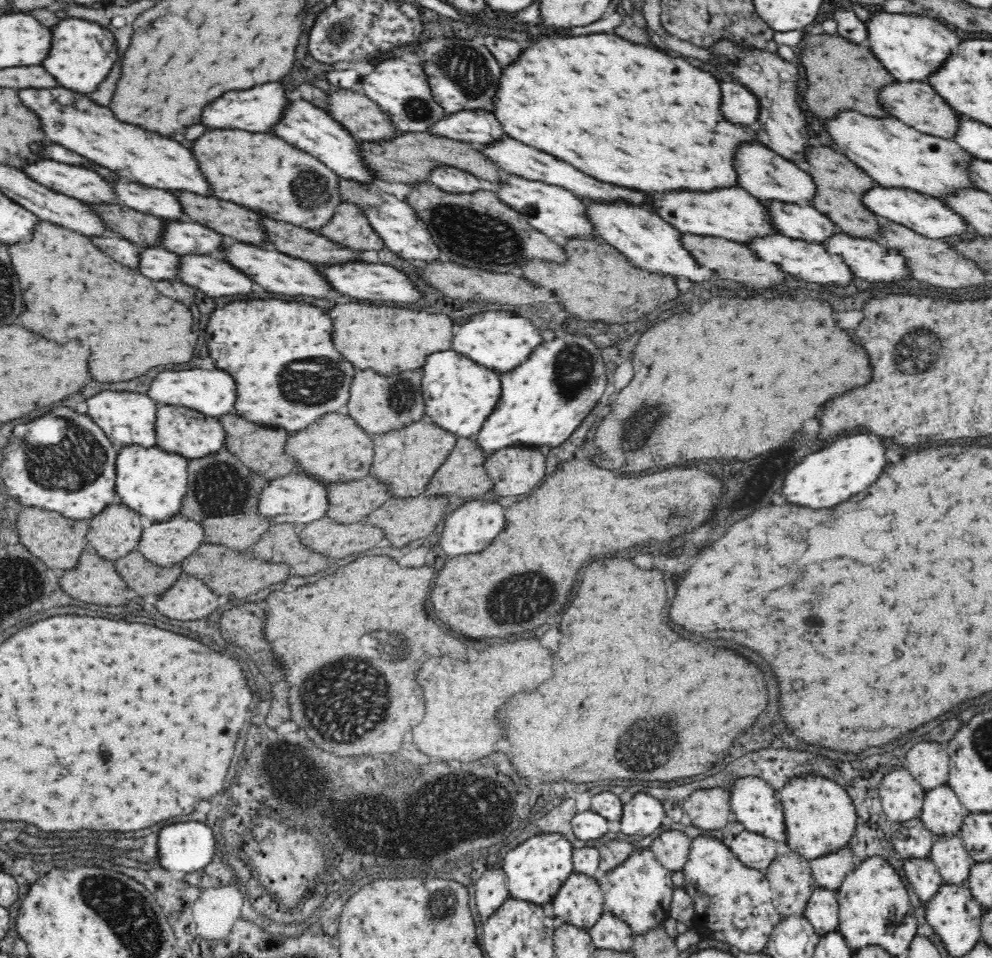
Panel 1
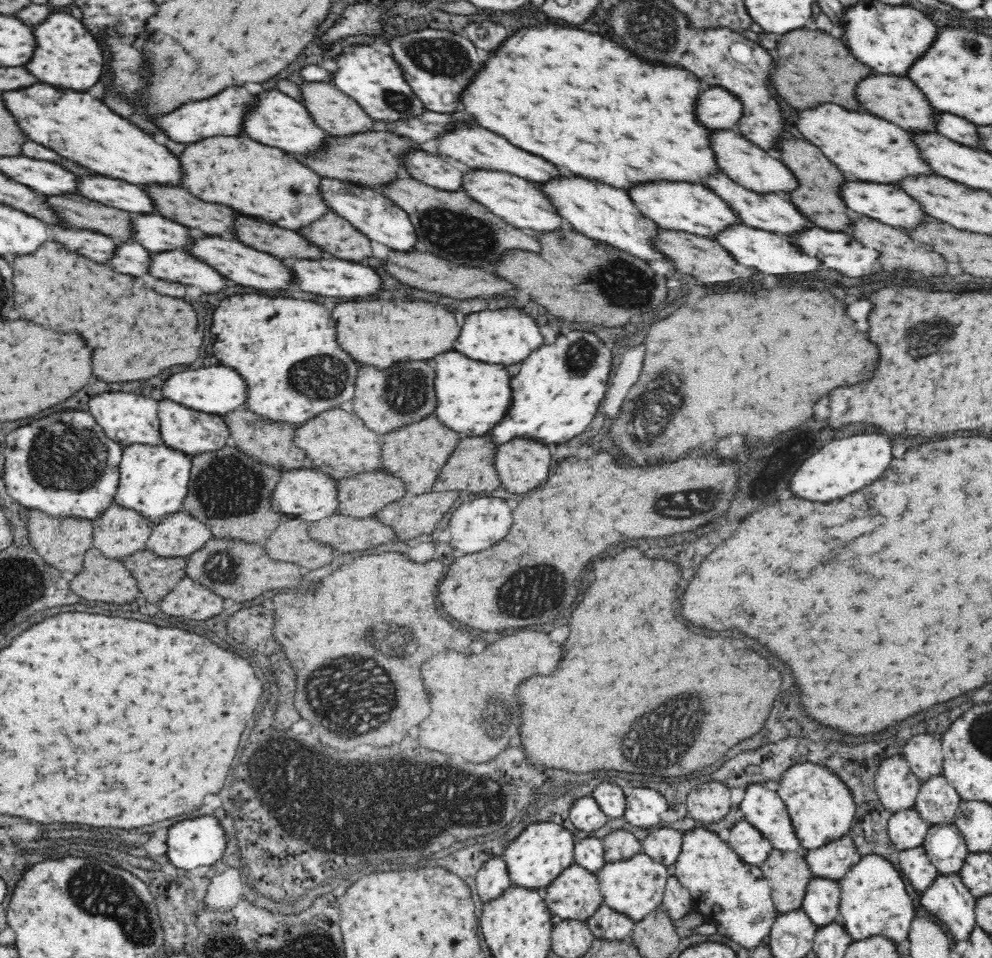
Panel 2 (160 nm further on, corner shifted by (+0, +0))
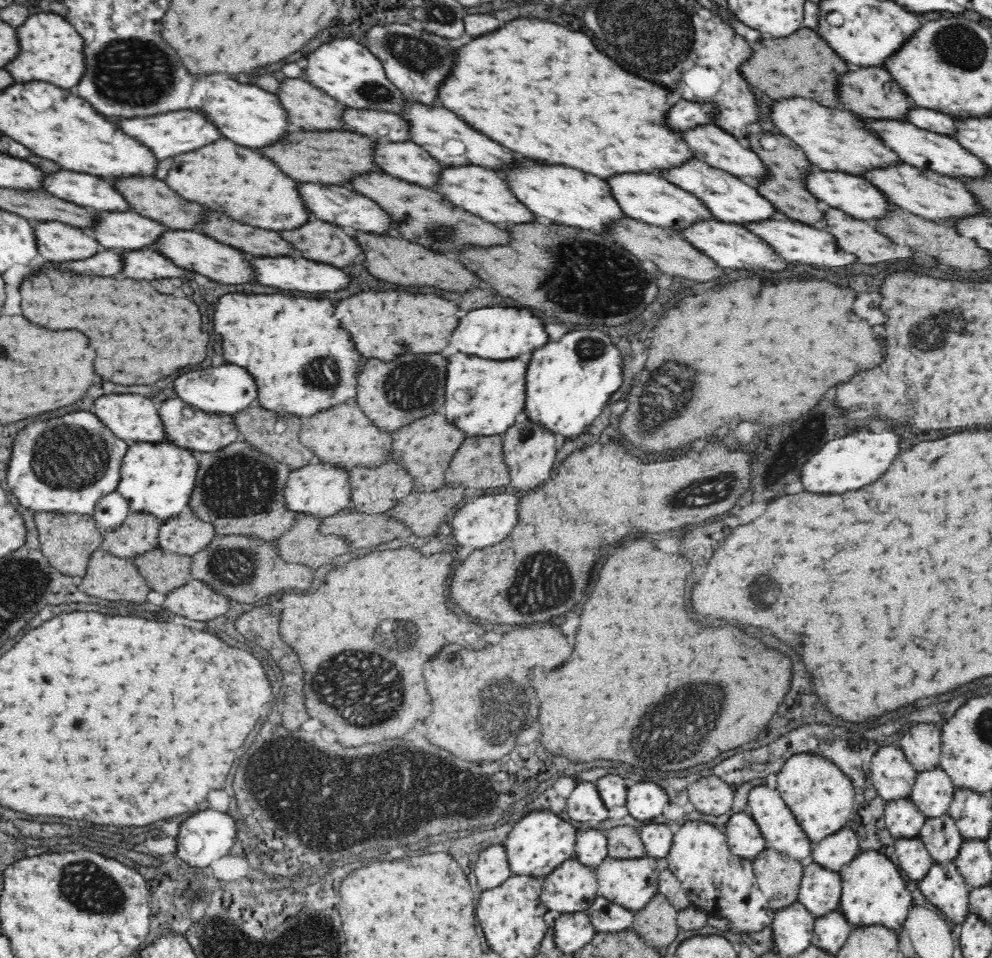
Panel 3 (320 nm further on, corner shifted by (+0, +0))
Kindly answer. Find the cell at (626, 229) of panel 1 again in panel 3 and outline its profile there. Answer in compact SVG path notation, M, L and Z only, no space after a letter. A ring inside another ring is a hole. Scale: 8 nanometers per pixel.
M526 166L526 168L514 168L506 174L510 184L514 184L514 192L518 192L516 194L518 199L534 211L536 216L600 235L611 232L620 220L628 218L620 208L620 204L616 202L608 182L596 176L582 174L578 170L562 168L562 166L536 166L536 168Z

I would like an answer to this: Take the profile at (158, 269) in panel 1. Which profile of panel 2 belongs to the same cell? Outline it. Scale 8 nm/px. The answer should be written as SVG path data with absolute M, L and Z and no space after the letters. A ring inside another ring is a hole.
M136 242L123 243L118 250L118 256L110 262L118 272L126 272L132 276L150 274L152 253L142 244Z

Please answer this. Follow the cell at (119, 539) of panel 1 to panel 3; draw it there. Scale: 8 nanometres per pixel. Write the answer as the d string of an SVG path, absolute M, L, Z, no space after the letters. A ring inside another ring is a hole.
M128 514L114 532L102 534L102 550L120 558L132 558L134 554L152 550L158 546L158 524L154 515Z

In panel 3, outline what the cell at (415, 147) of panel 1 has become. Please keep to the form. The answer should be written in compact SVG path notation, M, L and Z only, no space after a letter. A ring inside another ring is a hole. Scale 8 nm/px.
M354 130L346 131L301 131L302 134L292 134L290 140L284 144L276 144L274 148L266 148L264 152L276 160L286 174L294 176L300 182L322 182L322 184L342 184L372 172L378 168L376 158L377 139L356 133Z

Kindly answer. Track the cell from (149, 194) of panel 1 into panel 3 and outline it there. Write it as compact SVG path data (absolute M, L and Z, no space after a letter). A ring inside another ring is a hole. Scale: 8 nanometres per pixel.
M58 172L50 174L48 178L48 190L50 193L62 199L82 204L82 206L94 206L102 212L128 212L130 204L122 191L116 188L112 182L80 174L80 172Z

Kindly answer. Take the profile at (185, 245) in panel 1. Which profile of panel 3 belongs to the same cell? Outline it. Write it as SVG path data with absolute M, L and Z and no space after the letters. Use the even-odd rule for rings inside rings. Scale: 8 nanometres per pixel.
M130 210L128 212L114 212L114 211L106 211L112 212L112 214L108 214L108 216L104 216L101 214L101 220L98 220L98 225L95 228L92 228L94 233L94 237L100 241L100 244L104 246L104 248L118 249L122 248L122 250L140 250L140 249L158 249L158 244L161 242L162 236L165 236L166 232L170 230L166 225L163 225L158 220L152 220L150 217L141 215L134 210Z

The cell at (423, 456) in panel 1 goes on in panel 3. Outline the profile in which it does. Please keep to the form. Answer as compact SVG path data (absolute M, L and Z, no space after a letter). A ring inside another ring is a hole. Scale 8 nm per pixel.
M432 414L392 434L392 460L414 478L413 485L416 491L432 492L442 486L444 470L448 468L450 458L454 456L462 440L464 440L462 432L458 432L458 428L448 424L442 414Z

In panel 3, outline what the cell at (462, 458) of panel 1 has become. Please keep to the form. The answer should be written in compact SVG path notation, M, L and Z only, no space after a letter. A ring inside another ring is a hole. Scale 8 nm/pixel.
M476 436L466 440L446 470L446 482L463 489L508 486L510 475L500 458L502 443L500 436Z

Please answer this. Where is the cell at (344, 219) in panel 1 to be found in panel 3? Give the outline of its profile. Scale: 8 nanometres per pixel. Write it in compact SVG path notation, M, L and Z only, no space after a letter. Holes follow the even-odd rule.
M324 220L308 222L292 232L282 232L282 236L296 244L298 250L304 250L306 258L338 266L352 264L354 258L364 252L362 246L354 238L350 238L340 226Z

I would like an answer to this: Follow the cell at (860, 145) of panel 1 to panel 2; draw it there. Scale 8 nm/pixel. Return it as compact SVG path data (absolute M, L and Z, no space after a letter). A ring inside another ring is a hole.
M820 104L820 108L810 108L808 111L800 114L800 120L796 120L795 126L798 129L805 140L810 141L818 148L822 149L822 152L833 160L846 174L854 175L857 180L864 180L864 182L870 182L876 184L892 184L898 185L900 182L904 182L906 178L914 179L918 176L938 176L938 171L930 165L928 160L922 158L922 152L918 148L918 143L914 142L916 136L902 130L900 126L884 120L884 118L878 118L870 112L848 112L846 108L838 106L838 104Z

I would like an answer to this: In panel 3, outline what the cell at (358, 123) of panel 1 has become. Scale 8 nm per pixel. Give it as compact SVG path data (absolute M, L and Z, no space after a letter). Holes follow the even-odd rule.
M286 78L278 90L293 126L301 131L352 131L345 121L346 106L316 87L298 78Z

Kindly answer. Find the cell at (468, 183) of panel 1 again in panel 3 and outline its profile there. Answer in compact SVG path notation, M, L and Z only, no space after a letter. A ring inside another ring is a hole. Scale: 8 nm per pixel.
M412 140L379 143L377 152L385 174L431 189L441 183L446 166Z

